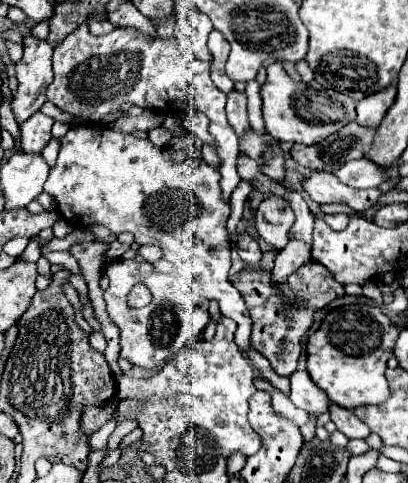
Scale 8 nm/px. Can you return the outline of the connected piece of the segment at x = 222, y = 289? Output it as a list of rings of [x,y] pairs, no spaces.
[[[82,123],[62,137],[58,161],[44,191],[74,227],[104,225],[112,233],[128,231],[138,245],[158,245],[164,259],[188,279],[206,299],[220,303],[220,313],[238,323],[236,345],[242,353],[252,347],[252,319],[242,295],[228,279],[230,239],[226,219],[230,205],[220,195],[220,173],[206,161],[172,161],[172,151],[156,147],[150,139],[118,133],[104,123]]]

